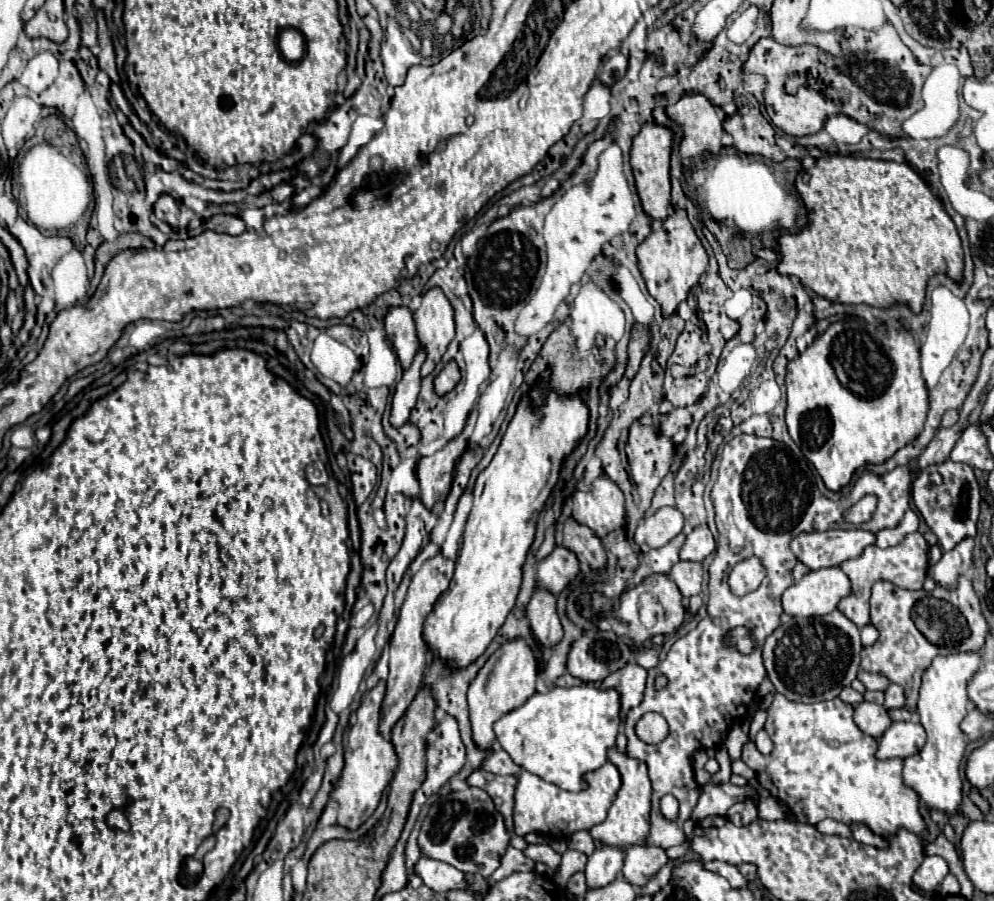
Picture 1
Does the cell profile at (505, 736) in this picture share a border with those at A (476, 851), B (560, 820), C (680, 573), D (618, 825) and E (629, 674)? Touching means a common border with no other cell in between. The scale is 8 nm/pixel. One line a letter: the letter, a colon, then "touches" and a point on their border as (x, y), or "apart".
A: apart
B: touches (562, 788)
C: apart
D: touches (608, 752)
E: touches (619, 696)

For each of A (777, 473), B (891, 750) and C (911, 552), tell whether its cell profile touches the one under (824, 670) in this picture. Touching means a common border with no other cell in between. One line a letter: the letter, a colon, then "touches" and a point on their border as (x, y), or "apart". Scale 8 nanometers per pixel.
A: touches (762, 648)
B: apart
C: touches (848, 618)

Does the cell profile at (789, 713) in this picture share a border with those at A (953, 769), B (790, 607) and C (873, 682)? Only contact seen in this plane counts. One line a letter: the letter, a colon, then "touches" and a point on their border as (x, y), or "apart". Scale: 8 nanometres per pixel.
A: touches (906, 784)
B: apart
C: apart

